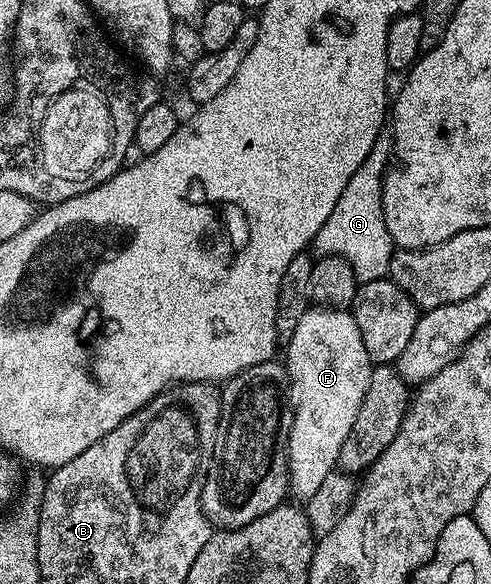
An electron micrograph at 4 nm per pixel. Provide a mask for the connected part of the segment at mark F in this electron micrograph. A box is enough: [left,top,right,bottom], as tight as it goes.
[285,308,373,500]

